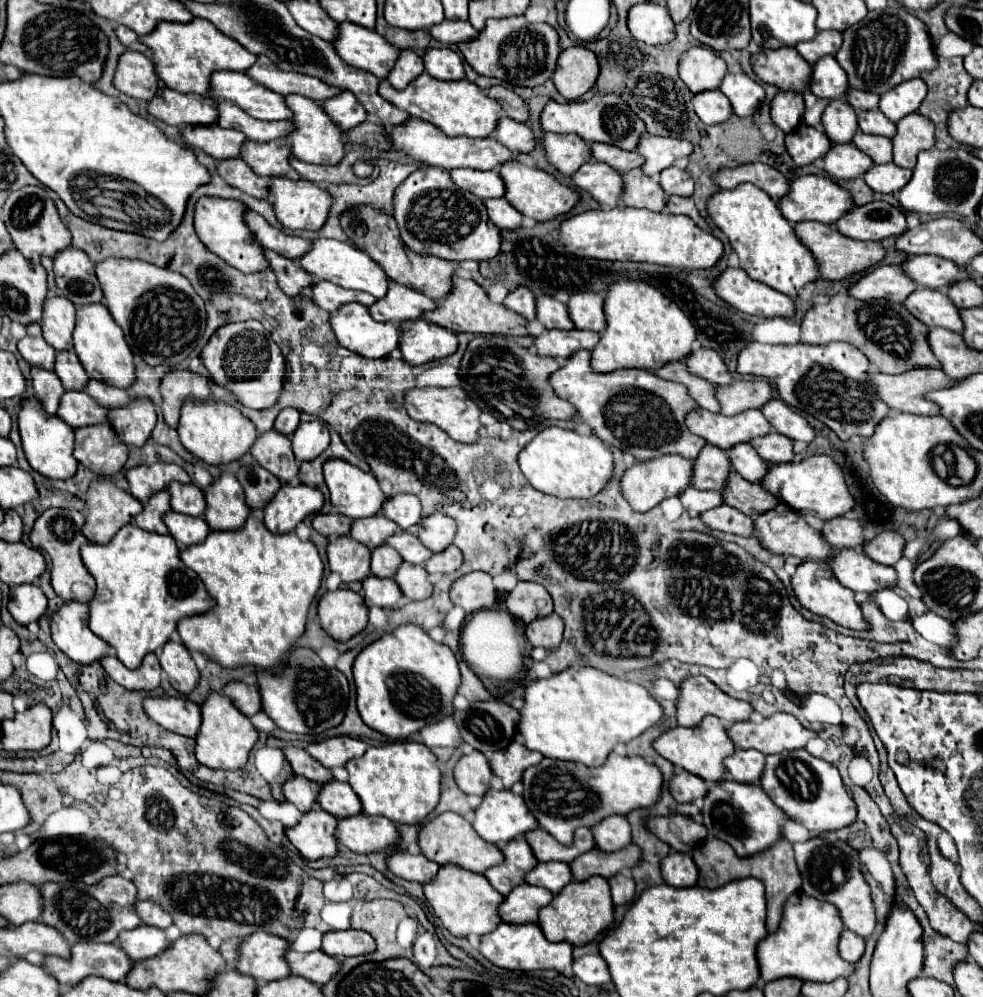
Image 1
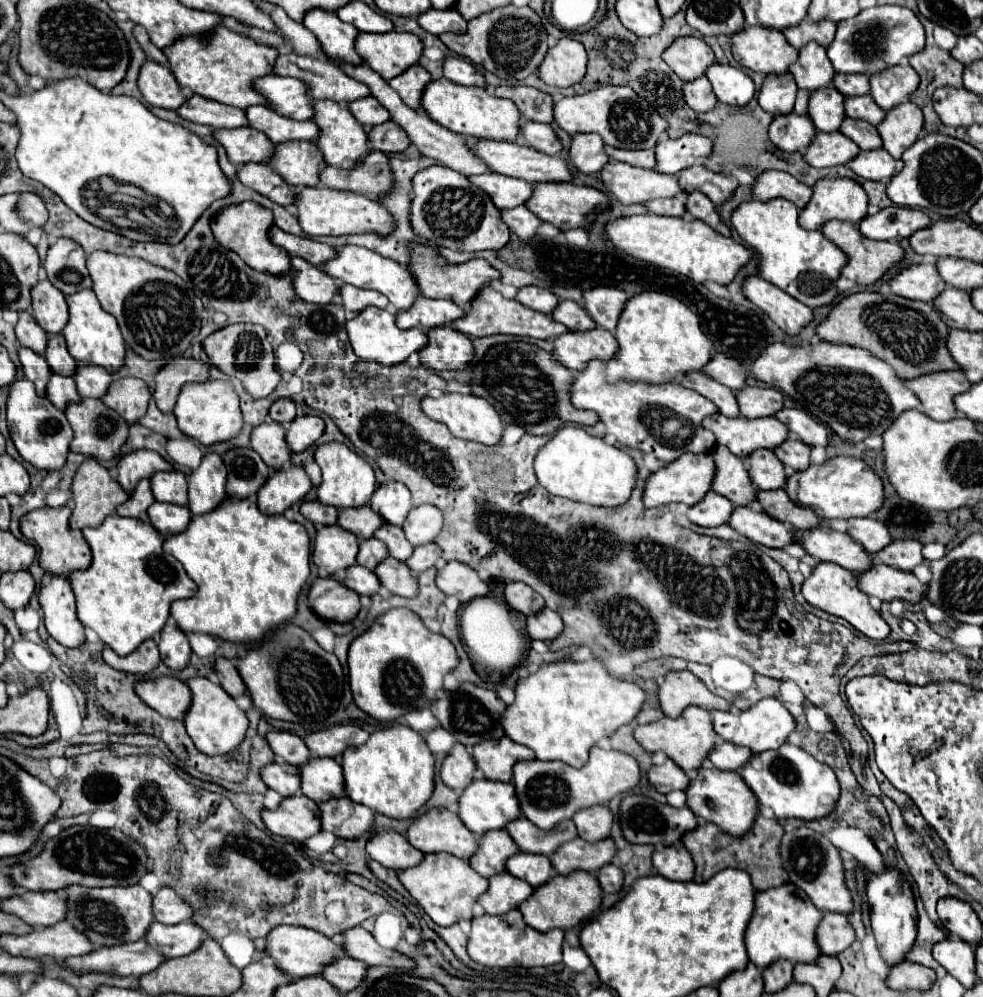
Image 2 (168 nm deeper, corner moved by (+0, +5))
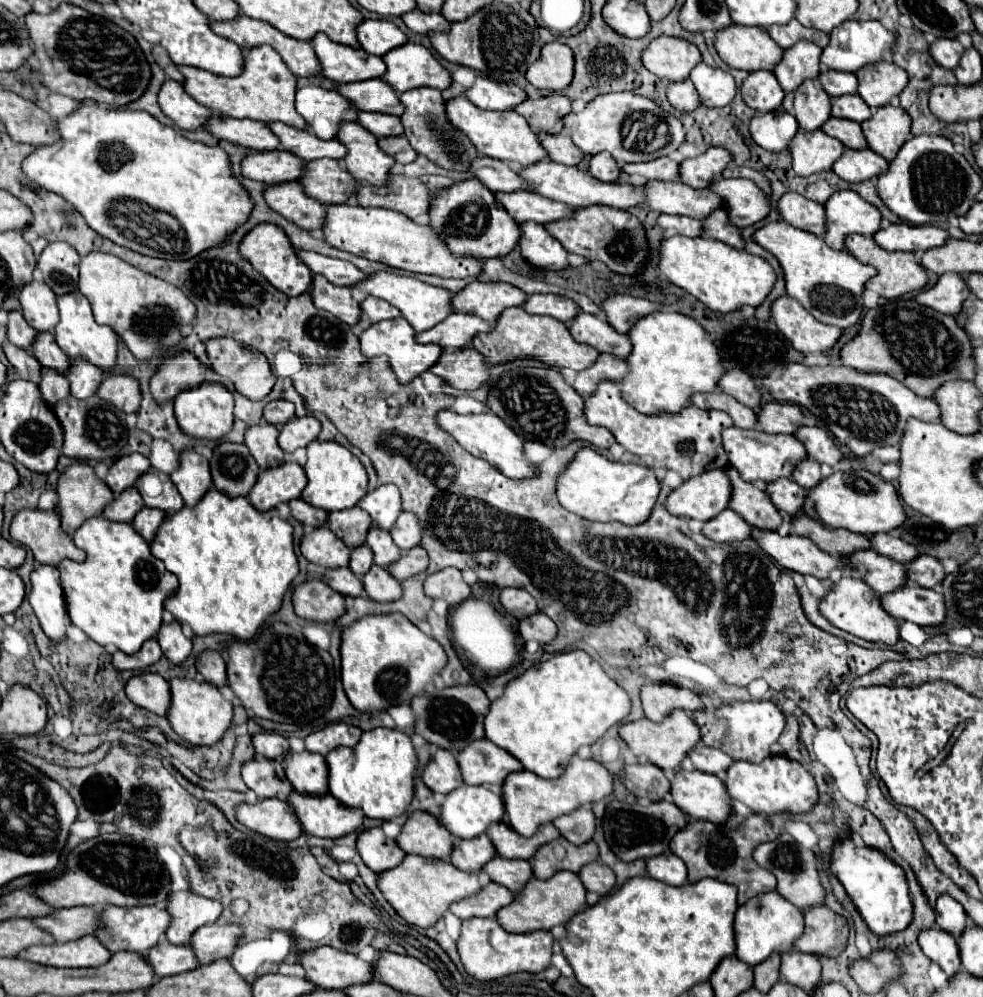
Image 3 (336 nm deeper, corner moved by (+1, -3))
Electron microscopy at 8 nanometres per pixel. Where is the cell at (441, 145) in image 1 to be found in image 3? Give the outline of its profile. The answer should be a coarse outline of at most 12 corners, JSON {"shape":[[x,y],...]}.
{"shape":[[552,160],[522,170],[534,192],[570,208],[630,210],[644,184],[604,184]]}

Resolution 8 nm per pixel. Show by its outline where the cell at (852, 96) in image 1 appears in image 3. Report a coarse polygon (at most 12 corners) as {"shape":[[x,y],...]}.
{"shape":[[820,70],[818,82],[830,98],[856,94],[850,72]]}

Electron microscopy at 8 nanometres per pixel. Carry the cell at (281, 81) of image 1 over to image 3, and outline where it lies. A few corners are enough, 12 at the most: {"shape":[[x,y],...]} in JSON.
{"shape":[[382,78],[334,86],[358,110],[400,116],[404,104]]}

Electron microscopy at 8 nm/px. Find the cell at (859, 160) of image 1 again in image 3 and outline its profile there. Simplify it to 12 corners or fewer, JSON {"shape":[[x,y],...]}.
{"shape":[[800,128],[788,150],[794,172],[830,170],[844,144]]}

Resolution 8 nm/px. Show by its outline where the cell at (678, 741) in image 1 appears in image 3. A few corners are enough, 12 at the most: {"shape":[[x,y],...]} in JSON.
{"shape":[[684,710],[662,722],[626,722],[618,734],[636,756],[676,772],[700,742]]}

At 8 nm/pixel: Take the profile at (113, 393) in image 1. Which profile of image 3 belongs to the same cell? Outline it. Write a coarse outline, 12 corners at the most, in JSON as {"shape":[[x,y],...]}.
{"shape":[[72,360],[66,376],[70,394],[94,396],[102,370],[88,360]]}

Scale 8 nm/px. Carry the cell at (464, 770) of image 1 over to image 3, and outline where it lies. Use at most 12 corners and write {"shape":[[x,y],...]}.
{"shape":[[438,748],[422,770],[432,792],[462,786],[452,752]]}

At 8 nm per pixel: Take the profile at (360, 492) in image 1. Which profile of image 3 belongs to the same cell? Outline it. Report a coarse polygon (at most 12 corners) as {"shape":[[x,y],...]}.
{"shape":[[334,440],[306,446],[302,500],[326,512],[356,506],[368,474]]}

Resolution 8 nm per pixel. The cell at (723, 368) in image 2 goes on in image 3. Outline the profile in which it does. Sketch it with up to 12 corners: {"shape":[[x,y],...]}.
{"shape":[[728,370],[720,392],[734,396],[752,410],[762,406],[762,394],[744,370]]}

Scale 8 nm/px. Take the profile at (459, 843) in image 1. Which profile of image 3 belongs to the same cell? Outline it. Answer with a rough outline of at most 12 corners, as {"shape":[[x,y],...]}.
{"shape":[[412,812],[396,838],[406,854],[450,858],[454,838],[428,812]]}

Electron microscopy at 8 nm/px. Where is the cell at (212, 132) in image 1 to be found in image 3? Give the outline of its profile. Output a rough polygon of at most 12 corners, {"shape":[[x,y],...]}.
{"shape":[[286,150],[242,160],[246,178],[274,186],[300,180],[302,158]]}

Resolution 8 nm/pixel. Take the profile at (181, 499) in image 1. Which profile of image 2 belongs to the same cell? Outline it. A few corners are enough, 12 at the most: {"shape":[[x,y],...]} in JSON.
{"shape":[[179,470],[151,478],[157,502],[187,506],[187,476]]}

